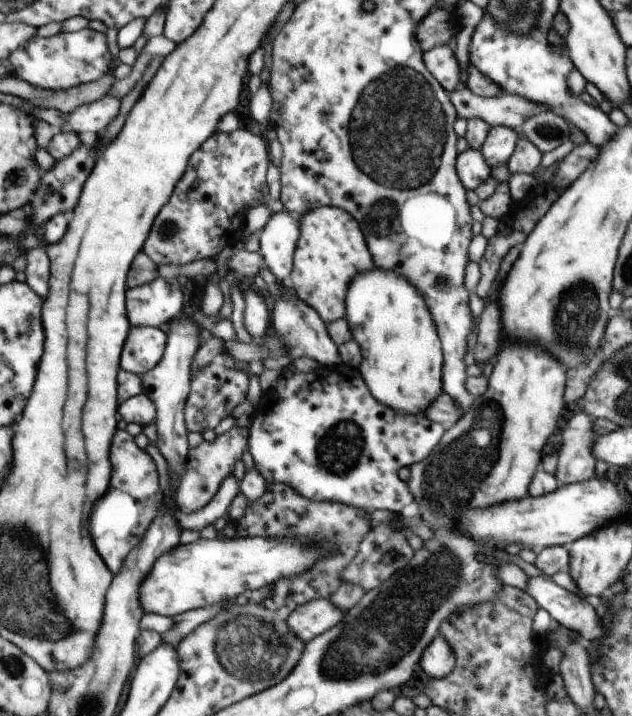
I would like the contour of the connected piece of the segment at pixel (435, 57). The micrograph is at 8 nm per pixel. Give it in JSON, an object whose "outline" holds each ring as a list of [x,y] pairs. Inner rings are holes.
{"outline":[[[453,45],[436,46],[429,51],[423,51],[424,60],[429,70],[437,77],[438,82],[447,91],[454,92],[460,82],[460,62],[456,60]]]}

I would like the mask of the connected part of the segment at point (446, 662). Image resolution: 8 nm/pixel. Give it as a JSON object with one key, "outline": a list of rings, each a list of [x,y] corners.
{"outline":[[[441,634],[434,638],[434,642],[430,642],[429,648],[422,655],[420,665],[430,679],[444,678],[452,672],[455,656]]]}

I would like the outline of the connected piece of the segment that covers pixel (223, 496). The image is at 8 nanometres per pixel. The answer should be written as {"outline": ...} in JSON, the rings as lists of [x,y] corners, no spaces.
{"outline":[[[230,474],[222,480],[216,496],[204,509],[198,510],[194,514],[186,514],[182,509],[176,508],[174,510],[176,521],[180,522],[182,530],[196,530],[196,532],[206,526],[212,526],[218,518],[222,518],[228,512],[234,497],[239,492],[239,482],[234,474]]]}

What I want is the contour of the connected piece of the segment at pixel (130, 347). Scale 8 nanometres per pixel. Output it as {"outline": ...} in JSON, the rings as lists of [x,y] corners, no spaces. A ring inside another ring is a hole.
{"outline":[[[134,327],[130,334],[130,342],[126,344],[126,354],[122,358],[122,366],[144,376],[154,370],[164,360],[169,345],[169,336],[160,327]]]}

